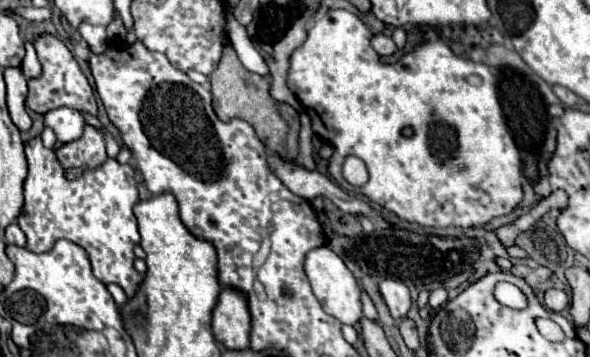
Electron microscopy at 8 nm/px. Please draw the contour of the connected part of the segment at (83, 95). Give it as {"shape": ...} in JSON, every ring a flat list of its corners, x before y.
{"shape":[[42,33,36,37,34,41,38,59,42,63,42,75,36,79,28,79,28,97,26,97,26,105,32,111,40,111,46,113,50,109,56,107,72,107,78,109,80,113,90,113,90,115,98,115,98,105,96,105,96,97,94,91,88,83,88,79,84,77,84,73,80,71,76,59,72,57,70,49,54,35,50,33]]}

